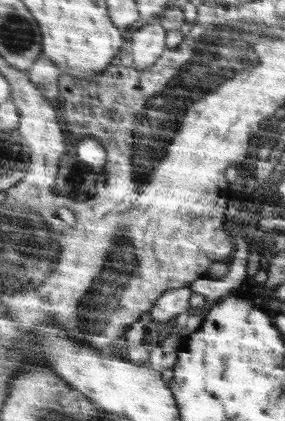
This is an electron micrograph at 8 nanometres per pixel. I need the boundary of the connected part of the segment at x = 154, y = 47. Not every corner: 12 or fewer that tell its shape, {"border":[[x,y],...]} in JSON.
{"border":[[159,24],[135,28],[129,53],[137,72],[153,66],[165,50]]}

